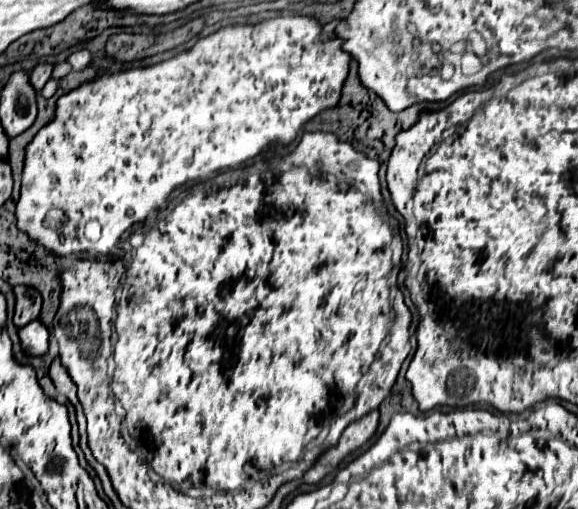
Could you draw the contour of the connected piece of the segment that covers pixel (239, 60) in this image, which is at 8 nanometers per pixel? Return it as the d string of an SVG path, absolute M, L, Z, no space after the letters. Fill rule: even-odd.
M278 16L266 22L260 22L256 26L228 26L222 28L202 40L190 50L178 52L172 60L166 60L162 64L150 66L150 68L134 68L126 70L120 74L102 74L100 76L100 92L98 92L98 80L84 84L70 94L60 96L56 102L56 120L48 126L44 126L36 138L30 142L26 148L26 162L24 162L24 174L22 174L22 190L20 190L20 200L16 206L16 220L18 228L24 230L32 240L48 248L50 252L58 256L70 256L70 254L80 254L80 252L90 252L94 256L108 254L116 248L116 242L120 236L126 232L126 228L132 228L132 224L142 222L154 208L162 206L168 198L168 194L178 188L180 184L194 180L194 178L206 178L212 176L214 172L222 168L232 168L238 166L256 154L260 154L268 144L290 144L296 138L296 132L304 122L320 114L322 110L334 108L340 100L340 88L348 76L348 66L350 66L350 54L346 54L340 46L340 40L322 40L320 38L320 24L314 18L308 16ZM90 220L98 220L102 226L102 236L98 242L90 242L84 236L84 226Z

